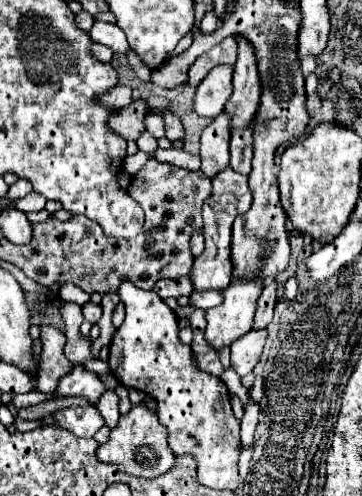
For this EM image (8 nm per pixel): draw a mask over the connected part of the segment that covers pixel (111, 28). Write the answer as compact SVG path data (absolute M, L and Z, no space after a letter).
M95 22L91 28L91 38L99 44L105 44L107 48L111 48L113 52L127 52L127 38L123 34L121 28L117 28L117 24L109 24L109 22Z

